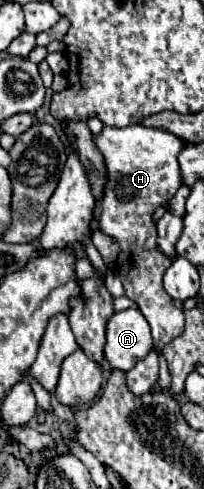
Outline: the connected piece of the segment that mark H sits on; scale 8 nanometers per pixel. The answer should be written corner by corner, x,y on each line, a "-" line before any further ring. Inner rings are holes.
141,124
127,128
103,126
101,134
93,136
93,142
101,150
107,166
107,182
101,200
101,232
119,244
117,264
125,296
133,300
147,322
151,324
155,350
161,350
169,340
181,336
185,328
183,310
173,304
173,298
163,288
163,274
171,266
171,258
165,256
157,246
157,226
153,214
181,188
177,156
183,142
171,132
145,128

